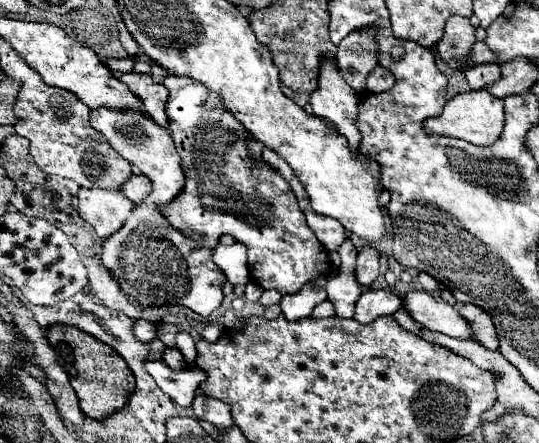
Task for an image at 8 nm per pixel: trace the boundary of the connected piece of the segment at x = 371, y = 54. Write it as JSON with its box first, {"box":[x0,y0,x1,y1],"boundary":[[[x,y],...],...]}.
{"box":[337,29,379,93],"boundary":[[[357,29],[337,45],[337,67],[341,77],[357,93],[365,91],[367,75],[379,65],[379,51],[375,49],[375,29]]]}

